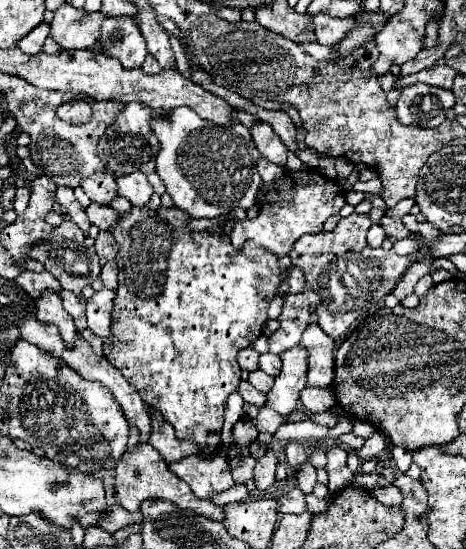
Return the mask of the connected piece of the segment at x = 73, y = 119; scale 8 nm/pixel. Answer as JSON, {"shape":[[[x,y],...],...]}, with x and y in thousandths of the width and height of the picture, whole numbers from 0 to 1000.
{"shape":[[[152,180],[122,199],[122,209],[144,224],[174,228],[174,224],[187,224],[195,217],[195,195],[178,180]]]}

